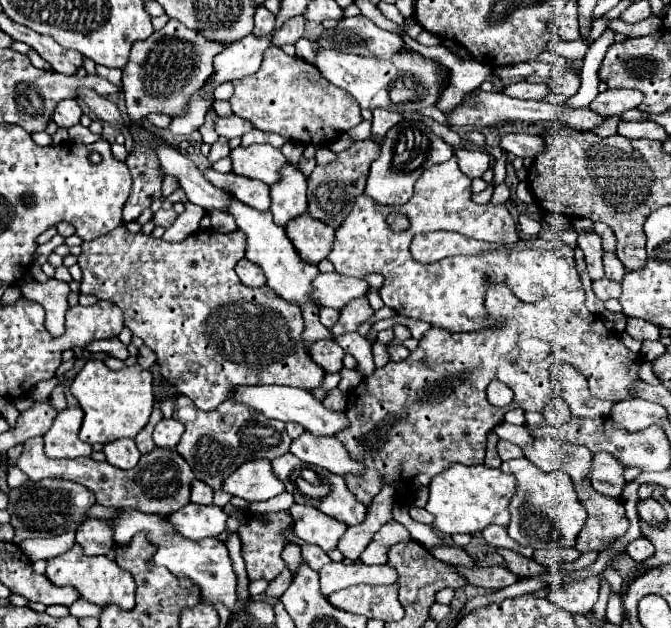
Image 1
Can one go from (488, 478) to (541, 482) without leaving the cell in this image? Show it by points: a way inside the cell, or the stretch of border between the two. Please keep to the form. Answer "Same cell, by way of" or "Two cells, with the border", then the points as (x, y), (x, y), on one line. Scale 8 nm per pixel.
Two cells, with the border (500, 469), (505, 474), (513, 475), (516, 480), (516, 488), (514, 494), (510, 497), (510, 504), (508, 505), (510, 522), (507, 528)

